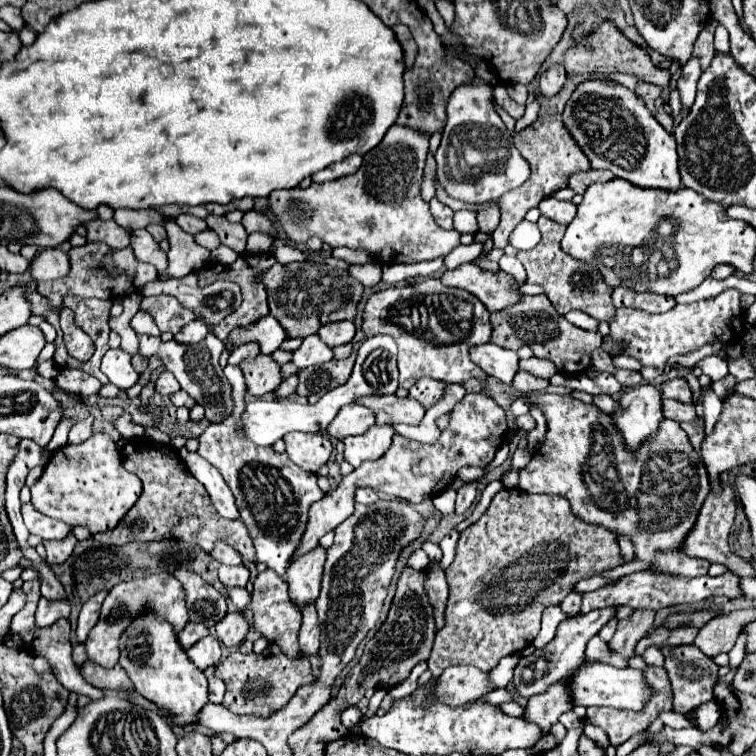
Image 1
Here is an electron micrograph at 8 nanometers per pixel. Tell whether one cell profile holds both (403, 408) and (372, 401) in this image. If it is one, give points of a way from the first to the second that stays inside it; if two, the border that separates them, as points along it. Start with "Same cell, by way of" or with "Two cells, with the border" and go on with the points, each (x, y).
Same cell, by way of (388, 409)

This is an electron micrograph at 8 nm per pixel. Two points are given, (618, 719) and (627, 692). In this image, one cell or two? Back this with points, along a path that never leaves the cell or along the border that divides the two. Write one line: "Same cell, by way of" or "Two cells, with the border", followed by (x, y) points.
Two cells, with the border (586, 707), (611, 707), (632, 711), (643, 710), (645, 704), (654, 696), (654, 690), (646, 681), (644, 671)

